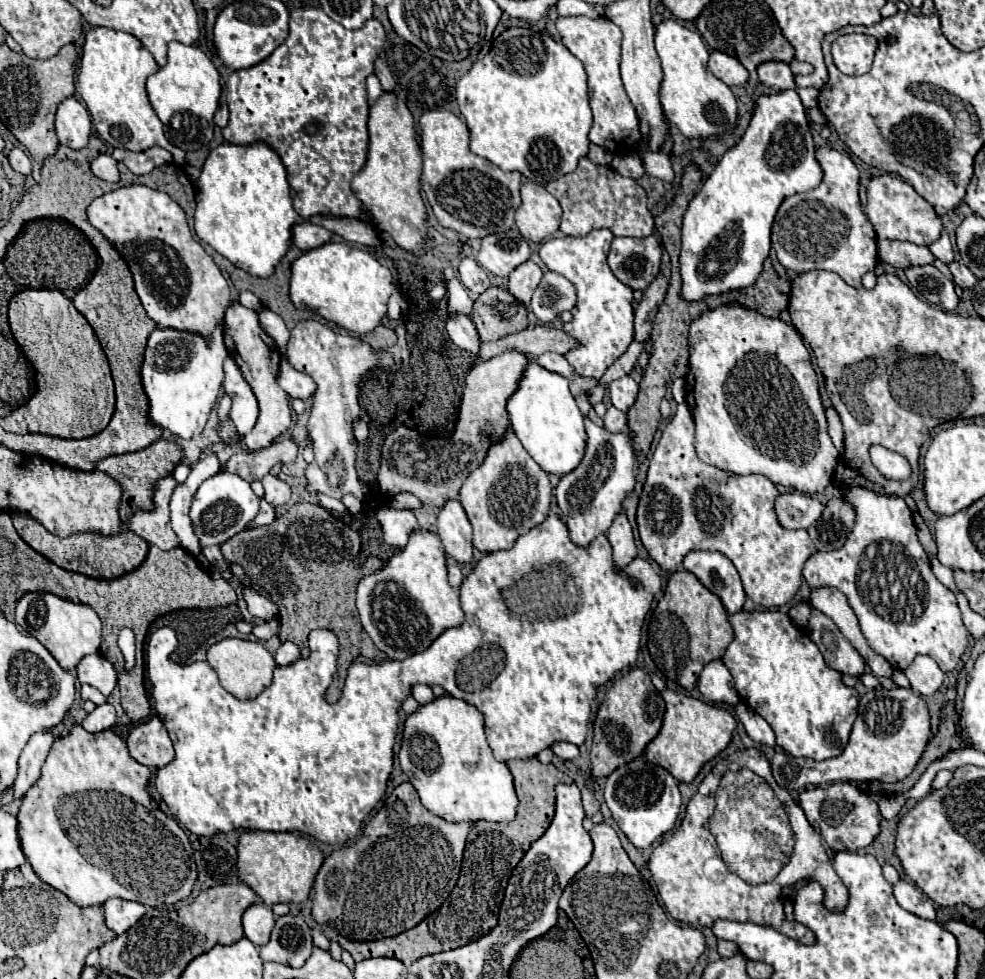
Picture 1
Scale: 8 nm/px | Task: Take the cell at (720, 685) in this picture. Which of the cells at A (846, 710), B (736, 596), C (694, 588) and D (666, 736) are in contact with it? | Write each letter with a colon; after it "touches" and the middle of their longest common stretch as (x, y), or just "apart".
A: touches (732, 678)
B: apart
C: touches (703, 668)
D: touches (713, 703)

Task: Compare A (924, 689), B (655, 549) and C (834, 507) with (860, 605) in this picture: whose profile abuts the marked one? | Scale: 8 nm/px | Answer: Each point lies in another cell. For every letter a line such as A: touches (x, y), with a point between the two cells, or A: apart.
A: touches (931, 658)
B: touches (804, 562)
C: touches (851, 529)

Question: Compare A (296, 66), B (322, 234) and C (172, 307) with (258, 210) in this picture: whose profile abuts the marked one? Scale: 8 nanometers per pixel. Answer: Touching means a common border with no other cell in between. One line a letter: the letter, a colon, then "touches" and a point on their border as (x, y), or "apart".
A: touches (283, 166)
B: touches (291, 229)
C: touches (195, 237)

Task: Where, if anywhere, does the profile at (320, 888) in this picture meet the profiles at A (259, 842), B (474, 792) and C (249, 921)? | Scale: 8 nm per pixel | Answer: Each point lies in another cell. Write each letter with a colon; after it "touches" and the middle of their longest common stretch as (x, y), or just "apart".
A: touches (315, 875)
B: touches (434, 812)
C: apart

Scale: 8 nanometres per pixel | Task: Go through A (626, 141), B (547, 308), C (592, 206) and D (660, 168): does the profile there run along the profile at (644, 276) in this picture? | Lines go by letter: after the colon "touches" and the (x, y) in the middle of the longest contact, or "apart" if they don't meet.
A: apart
B: apart
C: touches (634, 236)
D: apart

